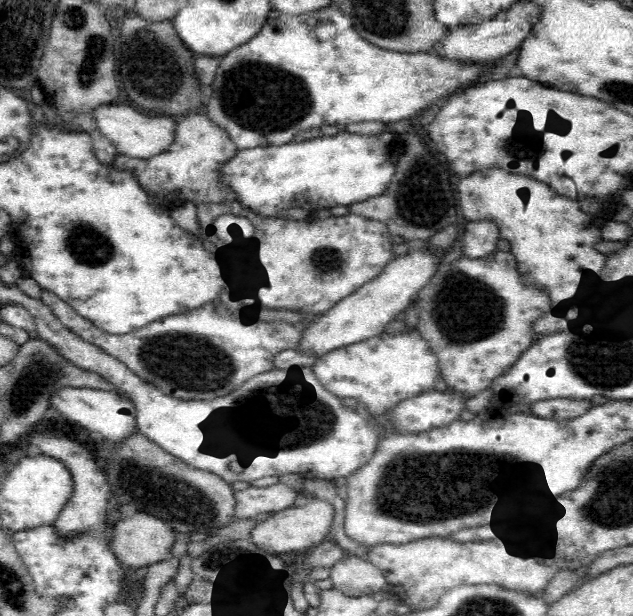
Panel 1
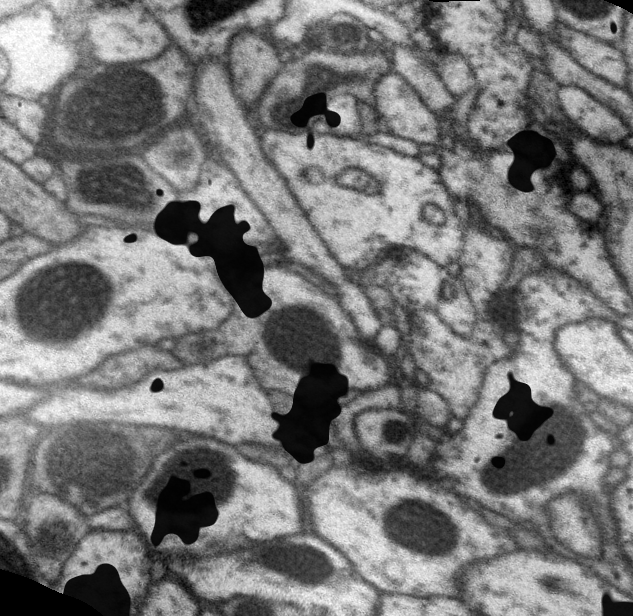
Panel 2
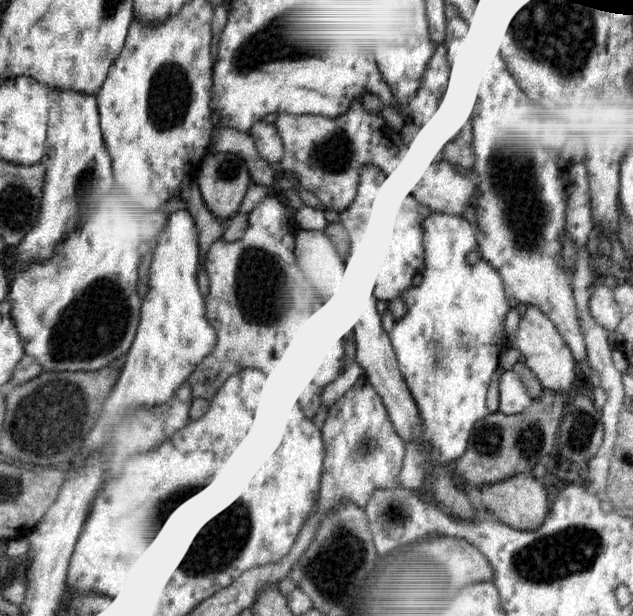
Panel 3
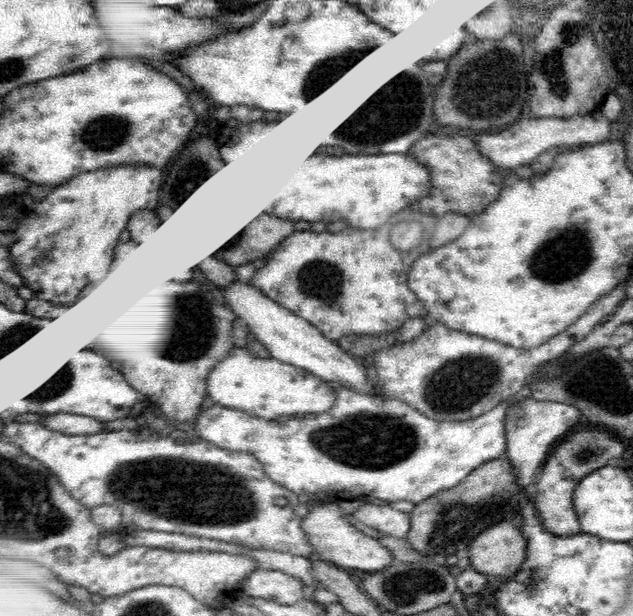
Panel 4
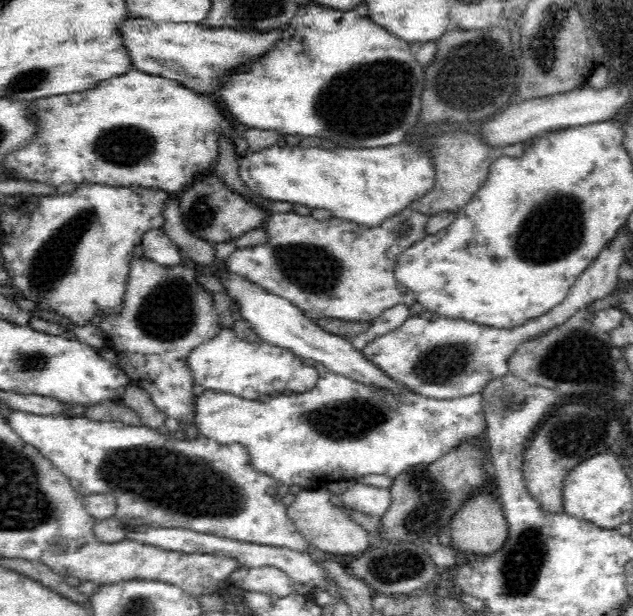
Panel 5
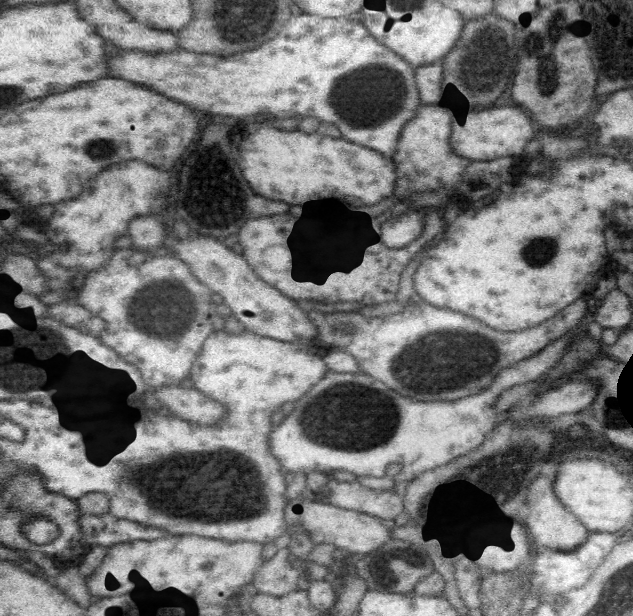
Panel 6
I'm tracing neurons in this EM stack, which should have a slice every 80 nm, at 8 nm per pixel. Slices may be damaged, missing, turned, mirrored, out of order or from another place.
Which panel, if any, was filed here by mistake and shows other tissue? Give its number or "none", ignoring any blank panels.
none

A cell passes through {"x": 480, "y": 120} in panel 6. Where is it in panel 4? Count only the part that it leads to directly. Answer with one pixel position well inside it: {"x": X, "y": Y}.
{"x": 508, "y": 151}

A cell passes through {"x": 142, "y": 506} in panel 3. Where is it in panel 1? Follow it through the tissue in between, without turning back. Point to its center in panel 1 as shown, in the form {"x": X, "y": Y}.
{"x": 87, "y": 232}

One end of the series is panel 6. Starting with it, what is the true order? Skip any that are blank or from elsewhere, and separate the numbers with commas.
6, 1, 4, 5, 3, 2

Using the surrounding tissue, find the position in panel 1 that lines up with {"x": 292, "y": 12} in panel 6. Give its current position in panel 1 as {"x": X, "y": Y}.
{"x": 340, "y": 12}

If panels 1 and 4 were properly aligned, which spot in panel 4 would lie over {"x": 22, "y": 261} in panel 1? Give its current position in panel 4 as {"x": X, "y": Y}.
{"x": 625, "y": 280}

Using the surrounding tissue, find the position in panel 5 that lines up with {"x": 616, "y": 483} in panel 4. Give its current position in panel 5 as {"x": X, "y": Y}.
{"x": 606, "y": 471}

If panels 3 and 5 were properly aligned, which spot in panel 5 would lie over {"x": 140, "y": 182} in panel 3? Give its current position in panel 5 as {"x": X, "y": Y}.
{"x": 219, "y": 126}

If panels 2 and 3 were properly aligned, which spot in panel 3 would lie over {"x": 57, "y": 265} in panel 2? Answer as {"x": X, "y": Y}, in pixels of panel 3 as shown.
{"x": 233, "y": 561}

